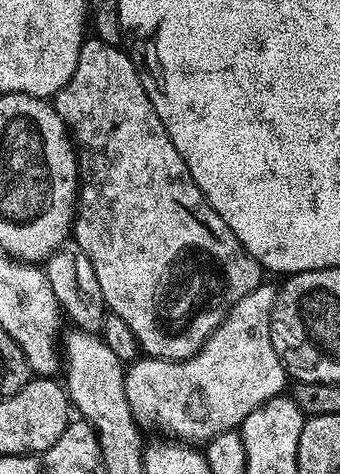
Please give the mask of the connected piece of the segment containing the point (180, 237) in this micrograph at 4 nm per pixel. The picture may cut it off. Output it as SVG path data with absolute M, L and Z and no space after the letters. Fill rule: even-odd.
M86 38L82 41L82 49L80 50L80 58L76 62L76 70L72 70L72 78L68 78L68 82L59 90L57 96L53 97L52 103L54 109L60 114L60 118L66 123L66 127L72 137L73 143L80 149L80 196L90 208L98 208L98 212L102 215L102 224L81 224L75 223L72 228L73 239L76 238L75 247L87 256L91 268L93 268L93 283L98 284L99 297L104 302L105 307L114 312L118 317L124 319L129 330L132 332L139 351L149 359L168 360L179 362L189 360L194 357L195 353L206 344L207 338L222 324L224 317L220 314L196 314L196 306L194 299L190 298L190 308L192 312L186 316L186 298L173 299L168 292L150 292L150 284L158 284L162 272L166 270L166 266L170 264L170 260L176 256L176 252L180 252L184 248L184 242L192 244L196 242L196 246L210 250L214 256L220 258L220 262L224 264L224 268L228 270L228 276L232 280L234 286L238 286L238 292L244 292L246 295L252 294L252 290L263 287L264 269L261 264L256 262L256 258L252 258L252 254L248 254L248 250L244 250L244 246L236 238L236 234L232 234L232 230L228 230L228 222L224 222L224 218L220 218L220 214L216 214L216 210L212 210L212 206L208 202L208 198L204 198L204 194L200 190L200 186L196 186L196 182L192 178L192 174L188 174L188 166L184 166L184 158L180 158L180 154L176 154L176 146L172 146L172 138L168 138L168 130L164 130L164 122L160 122L160 114L156 114L156 110L152 106L152 102L148 98L148 94L142 85L142 79L138 73L138 66L134 63L131 53L123 50L119 45L109 45L97 38ZM172 300L172 318L168 318L168 303Z

